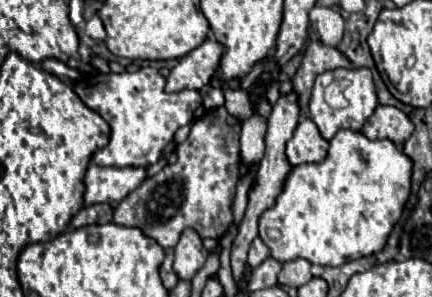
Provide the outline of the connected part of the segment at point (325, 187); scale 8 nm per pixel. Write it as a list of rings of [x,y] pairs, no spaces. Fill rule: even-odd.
[[[339,129],[337,135],[329,141],[329,153],[323,163],[297,165],[287,175],[287,183],[275,205],[269,207],[259,217],[259,237],[269,247],[271,257],[279,263],[303,257],[315,265],[339,267],[349,259],[367,257],[379,253],[385,247],[385,241],[403,213],[403,205],[411,189],[411,159],[403,155],[389,139],[371,141],[361,131]]]

